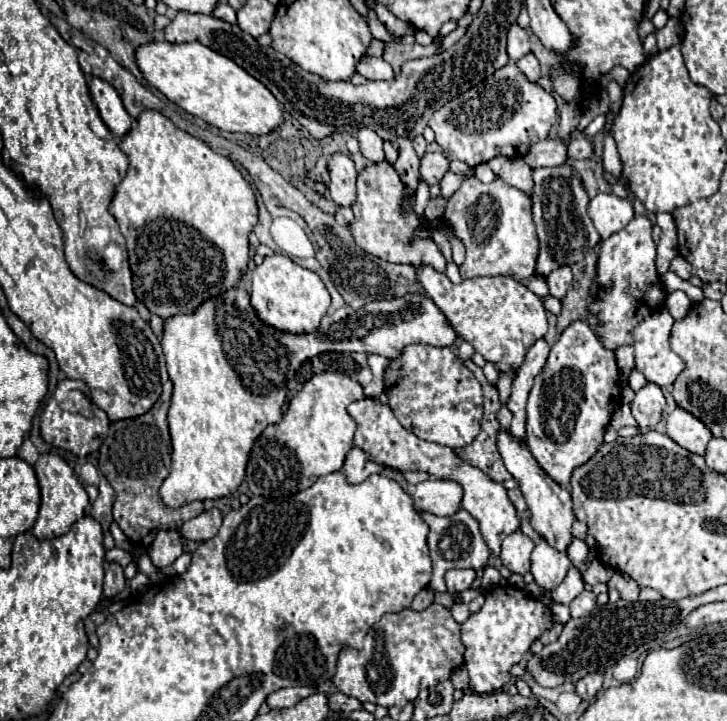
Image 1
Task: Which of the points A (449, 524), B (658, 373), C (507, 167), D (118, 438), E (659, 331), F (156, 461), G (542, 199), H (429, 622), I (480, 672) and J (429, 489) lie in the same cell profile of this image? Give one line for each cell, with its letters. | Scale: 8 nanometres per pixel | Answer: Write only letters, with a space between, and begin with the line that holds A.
A
B E
C
D F
G
H
I
J

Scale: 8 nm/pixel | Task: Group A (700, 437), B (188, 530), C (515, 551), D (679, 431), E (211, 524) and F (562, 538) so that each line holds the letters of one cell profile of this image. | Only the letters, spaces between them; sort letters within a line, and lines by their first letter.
A D
B E
C
F

